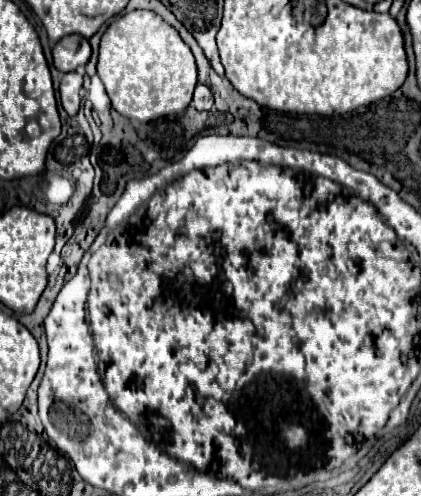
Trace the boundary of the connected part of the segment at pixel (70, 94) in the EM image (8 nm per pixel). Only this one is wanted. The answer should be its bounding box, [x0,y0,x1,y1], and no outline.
[60,72,82,116]

